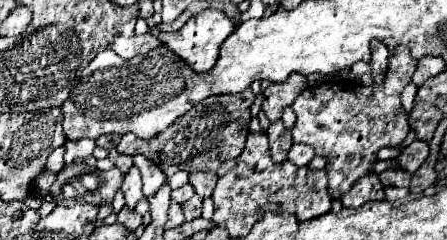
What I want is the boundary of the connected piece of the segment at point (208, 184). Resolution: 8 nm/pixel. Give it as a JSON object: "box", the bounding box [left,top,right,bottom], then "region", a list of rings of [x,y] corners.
{"box":[189,170,217,198],"region":[[[201,170],[189,172],[189,184],[195,188],[195,192],[201,198],[211,196],[211,192],[215,188],[215,182],[217,182],[217,174],[213,174],[213,172],[201,172]]]}

